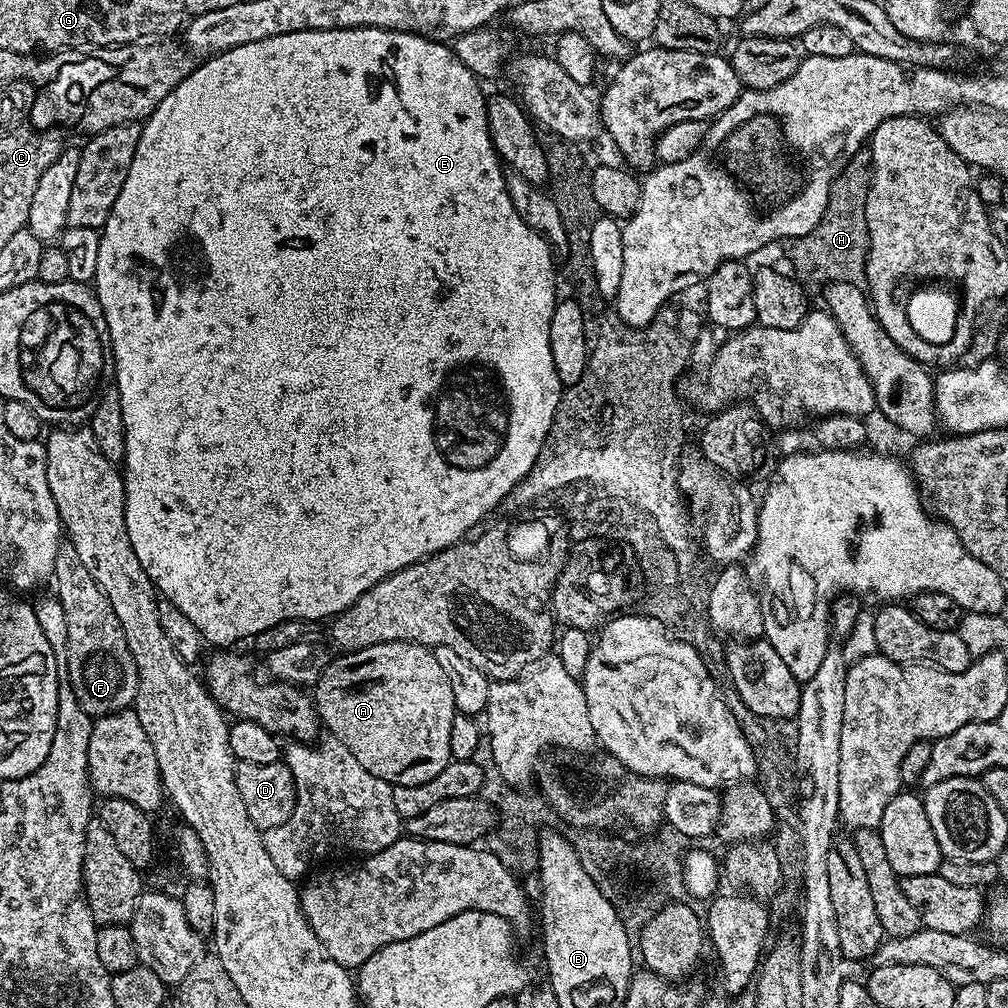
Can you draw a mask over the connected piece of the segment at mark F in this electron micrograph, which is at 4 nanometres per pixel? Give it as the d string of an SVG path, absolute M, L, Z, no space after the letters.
M71 542L61 543L51 579L56 580L54 595L62 602L62 611L66 613L66 658L70 670L70 686L74 690L74 698L78 698L78 706L82 706L82 710L86 710L86 714L93 718L131 709L136 702L140 681L134 654L130 654L130 646L126 646L126 634L118 622L118 614L114 614L114 606L110 606L98 582L94 582L94 574L82 566L82 558L78 558L78 550L74 550Z

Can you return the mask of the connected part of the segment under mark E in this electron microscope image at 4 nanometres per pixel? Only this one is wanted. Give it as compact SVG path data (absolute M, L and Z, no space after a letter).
M335 28L335 29L334 29L334 30L302 30L302 31L301 31L301 32L291 32L291 33L290 33L290 34L278 34L278 35L277 35L277 36L271 36L271 37L270 37L270 38L262 38L262 39L261 39L261 40L259 40L259 41L258 41L258 42L246 42L246 43L245 43L245 44L243 44L243 45L242 45L242 46L234 46L234 47L233 47L233 48L231 48L231 49L230 49L230 50L226 50L226 51L225 51L225 52L218 52L218 53L215 53L215 54L212 54L212 55L209 55L209 56L208 56L208 57L207 57L207 59L205 59L205 60L208 60L208 61L206 61L206 62L205 62L205 64L204 64L204 61L203 61L203 62L200 62L200 63L197 63L197 65L196 65L196 69L195 69L195 70L193 70L193 71L192 71L192 72L191 72L191 73L190 73L190 75L189 75L189 76L188 76L188 77L186 77L186 78L185 78L185 80L183 80L183 81L182 81L182 82L178 82L178 86L174 86L174 90L170 90L170 94L166 94L166 98L162 98L162 102L161 102L161 103L160 103L160 105L158 105L158 107L157 107L157 108L155 108L155 110L154 110L154 111L153 111L153 112L152 112L152 113L151 113L151 114L149 114L149 115L148 115L148 119L147 119L147 120L145 120L145 121L143 121L143 124L142 124L142 127L141 127L141 130L140 130L140 137L139 137L139 138L138 138L138 146L137 146L137 147L136 147L136 149L135 149L135 150L134 150L134 162L130 162L130 174L126 174L126 182L122 182L122 194L118 194L118 202L114 202L114 210L110 210L110 218L106 218L106 222L105 222L105 223L104 223L104 226L103 226L103 229L102 229L102 231L101 231L101 232L100 232L100 245L99 245L99 246L98 246L98 270L97 270L97 271L96 271L96 279L95 279L95 281L94 281L94 291L95 291L95 293L96 293L96 297L97 297L97 298L98 298L98 302L99 302L99 303L100 303L100 305L101 305L101 306L102 306L102 314L106 314L106 326L107 326L107 327L108 327L108 329L109 329L109 330L110 330L110 342L111 342L111 343L112 343L112 362L113 362L113 365L114 365L114 386L115 386L115 387L116 387L116 389L117 389L117 390L118 390L118 394L119 394L119 395L120 395L120 401L121 401L121 402L122 402L122 422L123 422L123 423L124 423L124 425L125 425L125 426L126 426L126 454L125 454L125 455L124 455L124 462L123 462L123 465L122 465L122 475L123 475L123 477L124 477L124 513L125 513L125 514L126 514L126 534L130 534L130 546L134 546L134 554L138 554L138 562L142 562L142 570L146 570L146 574L147 574L147 575L148 575L148 577L149 577L149 578L150 578L150 582L151 582L151 583L152 583L152 586L153 586L153 588L155 588L155 589L156 589L156 591L157 591L157 593L159 593L159 595L160 595L160 596L161 596L161 597L163 597L163 599L165 599L165 600L169 600L169 601L170 601L170 602L171 602L171 603L173 603L173 604L174 604L174 606L178 606L178 609L180 609L180 610L182 610L182 613L184 613L184 614L186 614L186 616L187 616L187 617L188 617L188 618L189 618L189 620L190 620L190 622L192 622L192 623L193 623L193 624L194 624L194 626L195 626L195 627L196 627L196 628L197 628L197 630L198 630L198 632L199 632L199 634L200 634L200 636L201 636L201 637L203 637L203 639L204 639L204 640L205 640L205 641L207 641L207 643L208 643L208 640L209 640L209 642L210 642L210 643L212 643L212 644L216 644L216 645L212 645L212 646L215 646L215 647L216 647L216 648L217 648L217 649L220 649L220 650L224 650L224 649L227 649L227 648L228 648L228 647L229 647L229 646L236 646L236 643L238 643L238 642L239 642L239 640L244 640L244 639L245 639L245 640L244 640L244 641L247 641L247 640L248 640L248 639L249 639L249 638L251 638L251 637L254 637L254 636L256 636L256 635L257 635L257 634L259 634L259 632L261 632L261 631L262 631L262 630L267 630L267 629L268 629L268 628L269 628L269 626L278 626L278 622L286 622L286 621L287 621L287 620L303 620L303 621L305 621L305 622L311 622L311 620L324 620L324 619L326 619L326 620L325 620L325 621L327 621L327 620L328 620L328 619L329 619L329 618L335 618L335 617L337 617L337 616L339 616L339 615L340 615L340 613L342 613L342 612L344 612L344 611L345 611L345 610L347 610L347 608L349 608L349 607L350 607L350 605L351 605L351 604L352 604L352 603L354 603L354 602L355 602L355 601L356 601L356 600L357 600L357 599L358 599L358 598L359 598L359 596L361 596L361 595L362 595L362 594L366 594L366 590L370 590L370 589L371 589L371 588L373 588L373 586L375 586L375 584L377 584L377 583L378 583L378 582L382 582L382 581L383 581L383 580L384 580L384 579L386 579L386 578L387 578L387 577L388 577L388 576L389 576L389 575L390 575L390 574L394 574L394 573L395 573L395 572L401 572L401 571L402 571L402 569L403 569L403 568L408 568L408 567L410 567L410 566L411 566L411 565L412 565L412 564L416 564L416 563L418 563L418 562L419 562L419 561L420 561L420 560L425 560L425 558L426 558L426 557L427 557L427 556L432 556L432 555L433 555L433 554L434 554L434 553L435 553L435 552L440 552L440 551L441 551L441 550L443 550L443 549L444 549L444 548L449 548L449 547L450 547L450 546L451 546L451 545L452 545L452 544L456 544L456 543L457 543L457 542L458 542L458 541L460 541L460 540L462 540L462 539L465 539L465 537L467 537L467 536L468 536L468 535L469 535L469 533L471 533L471 532L472 532L472 531L473 531L473 529L472 529L472 530L471 530L471 528L472 528L472 527L474 527L474 526L475 526L475 524L476 524L476 523L478 523L478 522L479 522L479 520L480 520L480 519L482 519L482 518L483 518L483 516L488 516L488 515L490 515L490 514L491 514L491 512L492 512L492 511L494 511L494 510L495 510L495 508L497 508L497 509L499 509L499 508L500 508L500 507L501 507L501 505L503 505L503 502L504 502L504 499L505 499L505 498L506 498L506 494L510 494L510 490L514 490L514 486L518 486L518 485L519 485L519 484L520 484L520 483L521 483L521 482L522 482L522 481L524 481L524 480L525 480L525 479L526 479L526 477L527 477L527 476L528 476L528 471L530 471L530 469L531 469L531 468L532 468L532 467L533 467L533 466L534 466L534 462L535 462L535 461L536 461L536 459L537 459L537 458L538 458L538 454L539 454L539 453L540 453L540 451L541 451L541 450L542 450L542 446L543 446L543 445L544 445L544 439L546 439L546 437L547 437L547 436L548 436L548 431L549 431L549 430L550 430L550 426L551 426L551 425L552 425L552 423L553 423L553 422L554 422L554 414L555 414L555 413L556 413L556 411L557 411L557 410L558 410L558 402L559 402L559 401L560 401L560 394L561 394L561 391L562 391L562 385L561 385L561 382L560 382L560 379L559 379L559 378L558 378L558 370L554 370L554 354L550 354L550 318L551 318L551 317L552 317L552 315L553 315L553 314L554 314L554 310L555 310L555 309L556 309L556 305L557 305L557 303L558 303L558 295L557 295L557 296L556 296L556 276L557 276L557 280L558 280L558 268L557 268L557 265L556 265L556 264L555 264L555 263L554 263L554 257L553 257L553 255L552 255L552 250L551 250L551 248L549 248L549 247L548 247L548 244L547 244L547 243L546 243L546 242L545 242L545 241L544 241L544 239L542 239L542 238L541 238L541 236L539 236L539 235L538 235L538 234L534 234L534 230L530 230L530 226L526 226L526 222L522 222L522 218L518 218L518 210L514 210L514 202L510 202L510 194L509 194L509 193L508 193L508 191L507 191L507 190L506 190L506 182L505 182L505 181L504 181L504 178L505 178L505 175L506 175L506 168L505 168L505 165L504 165L504 164L503 164L503 163L502 163L502 161L501 161L501 159L500 159L500 156L499 156L499 155L498 155L498 153L496 153L496 150L495 150L495 146L494 146L494 145L493 145L493 144L492 144L492 142L491 142L491 134L490 134L490 130L489 130L489 129L488 129L488 128L487 128L487 120L488 120L488 118L487 118L487 99L486 99L486 92L483 92L483 90L482 90L482 89L480 89L480 84L481 84L481 81L480 81L480 80L479 80L479 79L478 79L478 77L477 77L477 76L475 76L475 75L474 75L474 74L473 74L473 72L472 72L472 71L470 71L470 69L469 69L469 68L467 68L467 67L466 67L466 66L465 66L465 65L464 65L464 64L463 64L463 63L462 63L462 61L460 61L460 60L459 60L459 58L458 58L458 57L456 57L456 54L455 54L455 51L453 51L453 49L452 49L452 48L451 48L451 47L449 47L449 45L448 45L448 48L447 48L447 46L446 46L446 45L444 45L444 44L447 44L447 43L444 43L444 42L441 42L441 41L440 41L440 40L439 40L439 39L436 39L436 38L429 38L429 37L428 37L428 36L427 36L427 35L424 35L424 34L417 34L417 33L414 33L414 32L395 32L395 30L394 30L394 29L393 29L393 28Z

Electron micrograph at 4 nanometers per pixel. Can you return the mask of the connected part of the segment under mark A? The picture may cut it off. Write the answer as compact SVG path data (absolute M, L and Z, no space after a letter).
M391 640L381 644L371 644L365 648L360 648L357 652L346 652L329 659L328 665L324 668L324 673L318 678L314 686L314 703L316 714L320 717L320 723L325 729L329 728L331 735L340 741L358 762L370 774L382 778L388 784L393 786L418 786L422 782L430 782L430 778L436 777L441 770L446 770L446 766L452 760L450 754L450 726L454 723L454 718L458 715L456 703L454 702L454 690L450 690L450 681L446 679L446 674L442 671L442 665L439 664L438 658L434 658L432 648L422 645L413 644L410 640Z

